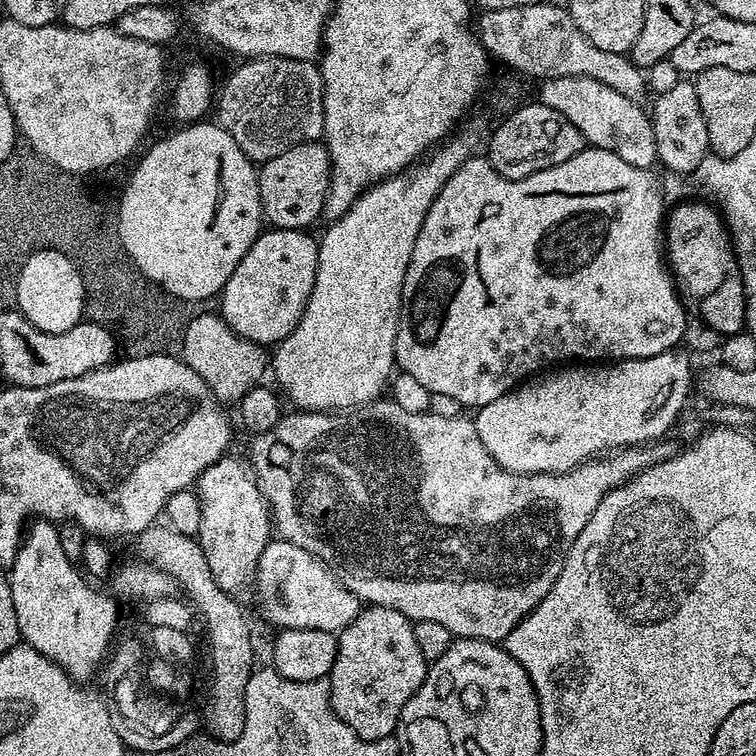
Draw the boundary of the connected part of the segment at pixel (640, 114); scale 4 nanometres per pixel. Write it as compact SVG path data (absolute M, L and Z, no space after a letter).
M553 76L541 84L544 85L540 88L539 103L570 118L591 147L610 150L610 154L618 154L622 162L630 162L635 168L651 169L657 163L656 139L649 113L645 109L643 112L637 101L626 98L624 92L585 76Z

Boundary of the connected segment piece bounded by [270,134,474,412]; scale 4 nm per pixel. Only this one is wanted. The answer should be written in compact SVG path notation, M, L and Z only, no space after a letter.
M449 135L411 168L373 184L356 199L346 215L327 225L324 237L319 237L314 290L304 317L285 340L275 345L270 356L271 371L274 376L276 372L277 382L284 387L283 395L288 395L297 409L309 412L355 410L381 399L383 392L380 391L387 386L392 368L394 372L397 367L396 331L400 329L400 299L406 270L410 266L410 254L414 254L414 242L418 242L418 230L422 230L422 222L450 174L474 155L471 138L456 135Z

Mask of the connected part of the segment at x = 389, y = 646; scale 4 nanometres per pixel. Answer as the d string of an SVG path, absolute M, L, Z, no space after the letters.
M373 604L361 607L354 620L339 633L334 666L326 677L328 693L334 714L346 722L346 726L350 726L350 730L354 730L360 739L376 740L393 735L400 724L400 715L406 702L410 702L426 678L429 661L424 659L422 650L418 650L412 625L413 621L408 620L406 614L398 614L398 610Z

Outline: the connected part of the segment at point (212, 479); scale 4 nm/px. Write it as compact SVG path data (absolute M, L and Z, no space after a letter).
M225 454L221 460L211 464L194 485L194 491L200 497L200 505L202 506L199 544L205 552L210 570L213 571L214 581L222 590L231 594L239 594L238 592L243 588L253 587L260 556L270 541L270 535L268 535L268 528L270 532L270 509L253 473L245 465L244 468L232 457L232 454Z

